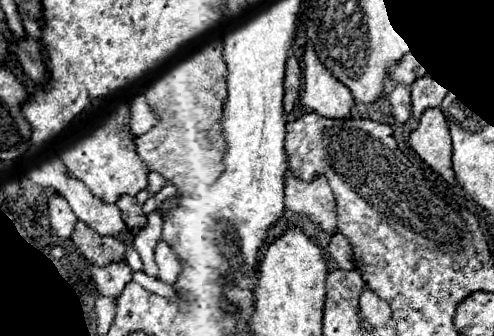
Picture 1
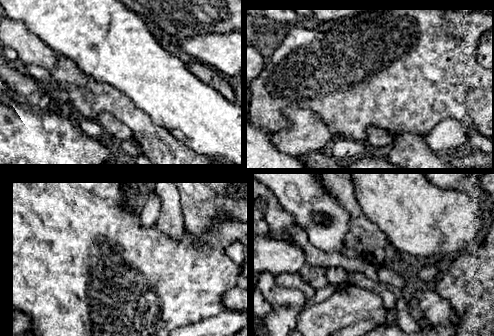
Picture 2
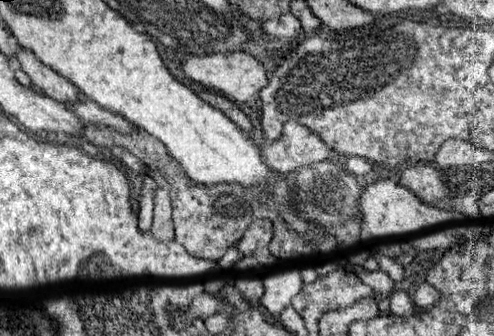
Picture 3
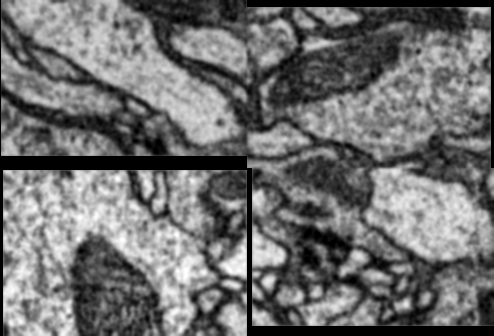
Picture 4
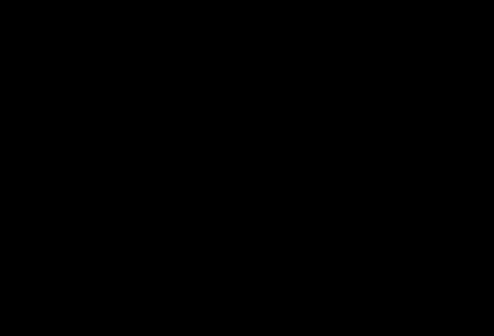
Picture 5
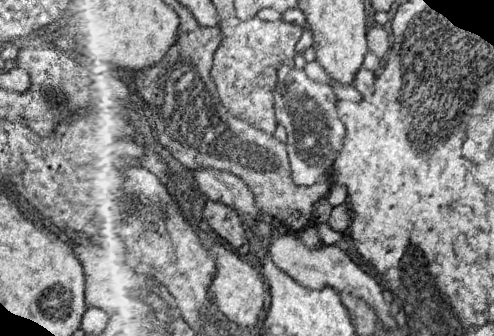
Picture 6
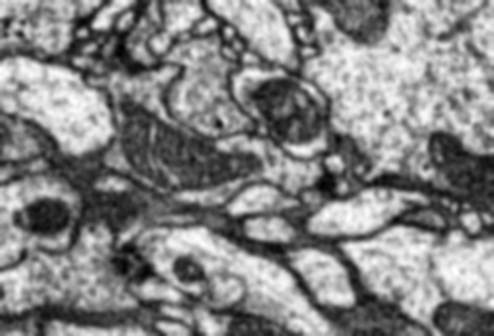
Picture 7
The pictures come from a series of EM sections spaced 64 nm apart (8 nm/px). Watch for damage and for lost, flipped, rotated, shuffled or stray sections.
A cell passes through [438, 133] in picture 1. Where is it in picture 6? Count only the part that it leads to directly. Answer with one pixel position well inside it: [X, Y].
[101, 294]

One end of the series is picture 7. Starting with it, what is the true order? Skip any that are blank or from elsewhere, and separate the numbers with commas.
7, 6, 4, 3, 2, 1

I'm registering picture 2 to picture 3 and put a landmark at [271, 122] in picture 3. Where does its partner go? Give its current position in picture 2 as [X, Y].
[262, 109]

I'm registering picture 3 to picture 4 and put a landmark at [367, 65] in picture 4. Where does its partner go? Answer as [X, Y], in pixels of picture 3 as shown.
[373, 71]

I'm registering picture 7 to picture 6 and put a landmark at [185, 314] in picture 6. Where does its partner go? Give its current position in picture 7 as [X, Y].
[287, 328]

